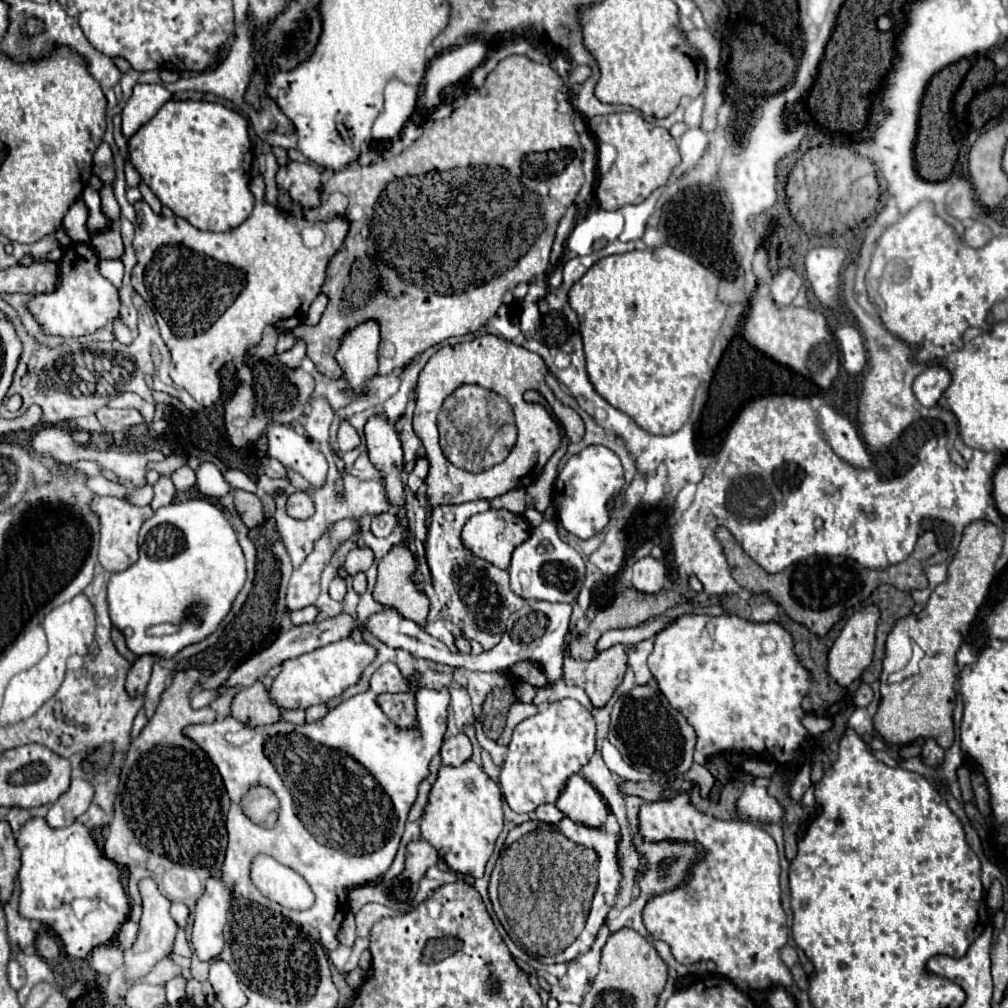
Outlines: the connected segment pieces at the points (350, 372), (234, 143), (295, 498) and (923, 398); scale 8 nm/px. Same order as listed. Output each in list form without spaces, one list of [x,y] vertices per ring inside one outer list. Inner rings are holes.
[[[375,321],[358,325],[341,343],[337,359],[355,393],[363,393],[365,383],[377,375],[377,345],[379,327]]]
[[[171,99],[171,101],[167,101],[157,111],[157,115],[151,121],[147,121],[145,125],[141,125],[139,131],[129,137],[129,155],[131,155],[133,167],[137,169],[137,173],[141,175],[141,179],[147,183],[147,187],[159,197],[159,201],[163,205],[167,205],[177,217],[187,219],[193,227],[197,227],[201,231],[229,231],[229,229],[241,225],[251,215],[251,211],[253,211],[251,201],[255,201],[255,199],[253,199],[253,195],[249,191],[251,159],[253,159],[253,155],[251,155],[251,139],[249,139],[247,119],[239,111],[231,111],[231,109],[227,109],[225,105],[219,105],[219,103],[207,103],[207,101],[175,101],[175,99]]]
[[[297,491],[287,499],[287,513],[293,519],[307,519],[313,515],[313,511],[315,511],[315,505],[313,505],[311,497],[303,491]]]
[[[927,367],[913,381],[913,393],[923,407],[935,407],[943,391],[949,387],[951,375],[943,367]]]

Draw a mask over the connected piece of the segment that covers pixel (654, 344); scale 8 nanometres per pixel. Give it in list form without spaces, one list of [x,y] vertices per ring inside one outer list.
[[[657,247],[653,251],[609,255],[607,263],[605,259],[597,261],[569,291],[569,305],[579,317],[589,381],[609,405],[627,413],[641,429],[653,435],[671,435],[689,419],[713,339],[727,313],[727,305],[717,299],[717,283],[719,279],[689,255],[673,247]]]

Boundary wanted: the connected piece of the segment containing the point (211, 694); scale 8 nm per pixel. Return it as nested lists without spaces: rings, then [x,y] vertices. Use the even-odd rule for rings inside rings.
[[[199,691],[199,693],[195,693],[195,695],[193,695],[191,705],[193,705],[195,709],[205,707],[205,705],[211,705],[211,701],[215,699],[215,695],[217,695],[217,691]]]

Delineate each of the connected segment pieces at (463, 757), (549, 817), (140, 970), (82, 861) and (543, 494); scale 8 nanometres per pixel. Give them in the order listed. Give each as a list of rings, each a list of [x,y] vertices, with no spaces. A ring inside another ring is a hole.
[[[457,733],[455,737],[443,741],[443,747],[441,747],[443,765],[451,765],[451,767],[465,763],[471,757],[471,753],[473,753],[473,747],[465,733]]]
[[[541,805],[537,811],[535,811],[535,819],[539,821],[545,821],[545,823],[559,823],[565,815],[555,807],[555,805]]]
[[[143,879],[139,883],[139,891],[143,897],[143,915],[139,919],[139,933],[137,933],[137,941],[133,943],[133,947],[123,951],[125,957],[125,981],[133,983],[139,977],[145,977],[161,959],[171,955],[173,943],[175,943],[175,921],[169,915],[169,905],[171,901],[167,897],[163,897],[157,889],[157,883],[153,879]]]
[[[45,819],[25,823],[17,837],[21,851],[19,913],[47,923],[63,941],[67,955],[83,959],[93,947],[109,943],[119,925],[129,917],[129,897],[119,883],[119,869],[95,845],[89,829],[75,821],[63,829],[51,829]]]
[[[563,435],[561,447],[559,447],[559,449],[553,453],[553,457],[547,461],[547,465],[545,465],[543,473],[539,475],[539,479],[525,489],[525,493],[529,495],[531,503],[535,505],[535,509],[537,509],[539,513],[545,513],[545,509],[547,509],[549,503],[551,503],[551,489],[553,489],[553,483],[555,483],[555,479],[557,479],[557,463],[559,463],[559,459],[565,455],[565,449],[567,449],[569,445],[569,439]]]

